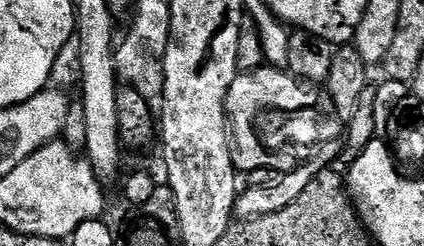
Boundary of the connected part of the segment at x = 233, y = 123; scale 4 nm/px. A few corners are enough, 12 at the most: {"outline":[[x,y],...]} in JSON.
{"outline":[[261,66],[232,82],[226,99],[235,169],[287,171],[262,152],[250,119],[265,104],[318,104],[319,89]]}

